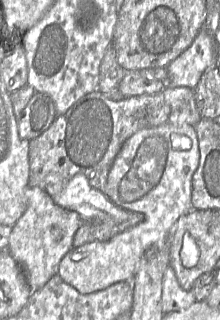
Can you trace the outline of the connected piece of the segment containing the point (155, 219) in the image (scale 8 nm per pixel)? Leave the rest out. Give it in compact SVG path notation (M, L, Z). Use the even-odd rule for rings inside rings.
M164 124L157 127L150 127L150 128L144 128L136 132L134 135L132 135L123 145L119 153L117 154L116 158L114 159L114 162L112 164L112 167L110 169L110 172L108 174L107 184L106 184L106 190L105 193L109 197L109 199L116 204L117 206L124 208L130 212L133 213L141 213L143 214L143 220L137 223L136 225L126 229L125 231L118 233L114 237L112 237L110 240L107 241L99 241L95 240L86 244L83 244L78 247L73 247L60 261L58 266L57 275L67 284L74 287L79 293L81 294L90 294L93 292L97 292L99 290L103 290L107 288L108 286L119 282L119 281L132 281L132 278L134 277L138 266L140 264L140 261L142 259L142 256L145 252L145 250L153 245L156 244L158 241L167 241L170 237L171 244L172 244L172 229L176 225L176 222L178 219L187 214L189 211L193 209L192 207L192 178L195 173L195 171L198 168L200 161L200 152L199 152L199 145L198 145L198 137L194 126L188 125L188 124Z

